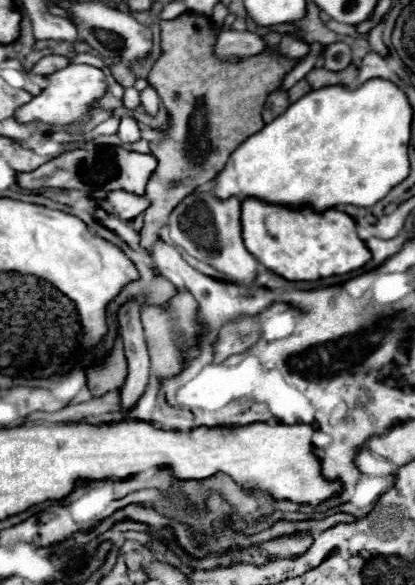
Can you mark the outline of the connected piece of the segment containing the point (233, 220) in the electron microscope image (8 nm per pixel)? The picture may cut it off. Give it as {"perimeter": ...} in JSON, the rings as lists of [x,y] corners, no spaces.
{"perimeter":[[[212,191],[190,193],[170,213],[168,227],[170,227],[170,239],[186,253],[196,257],[198,261],[210,263],[220,273],[230,277],[230,281],[234,283],[244,283],[244,285],[254,283],[254,277],[258,273],[258,261],[246,251],[240,237],[240,199],[238,197],[220,199],[212,195]]]}

